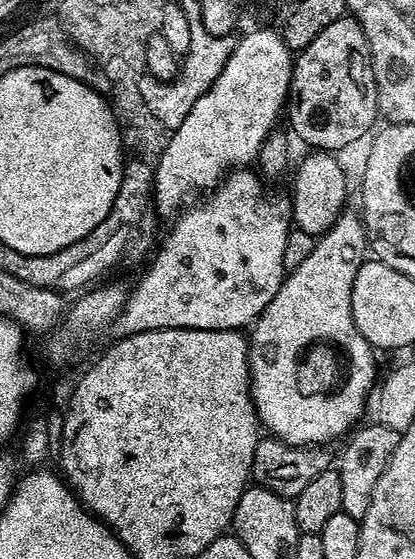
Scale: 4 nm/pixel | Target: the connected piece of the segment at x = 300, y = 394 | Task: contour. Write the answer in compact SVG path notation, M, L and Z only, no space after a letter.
M345 210L337 218L337 222L330 228L324 236L316 239L313 246L313 254L297 266L297 270L286 273L283 278L283 285L273 294L273 302L265 306L265 310L260 314L249 332L249 343L247 346L247 373L251 376L251 400L255 404L255 412L259 415L260 425L267 428L272 437L276 440L284 440L286 444L310 444L312 446L330 445L330 440L346 437L360 423L359 415L363 412L363 407L368 407L369 397L377 384L375 376L375 356L376 353L371 347L371 343L362 336L353 322L353 306L351 305L351 295L353 294L353 278L357 278L357 270L365 259L365 245L367 244L367 232L363 229L363 222L358 211L351 212Z

